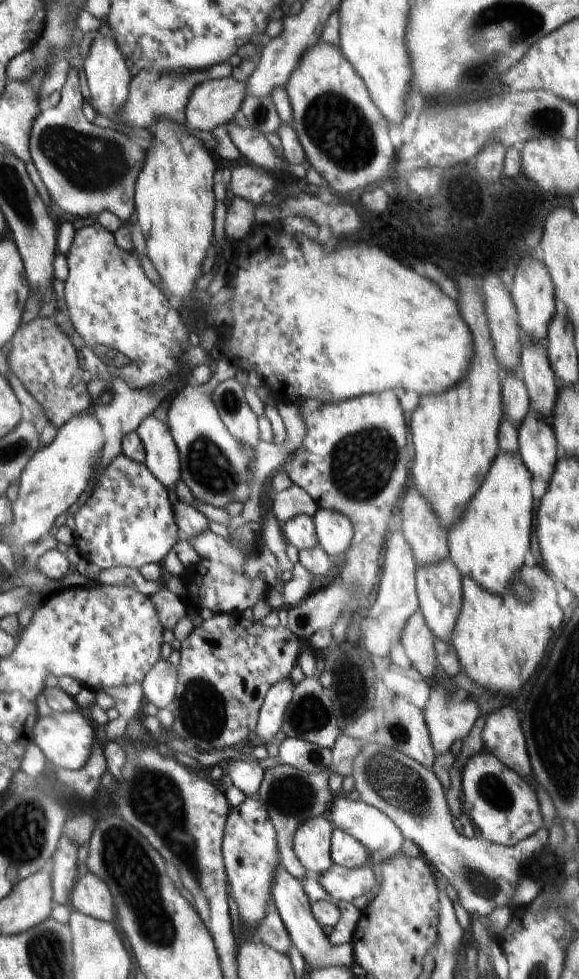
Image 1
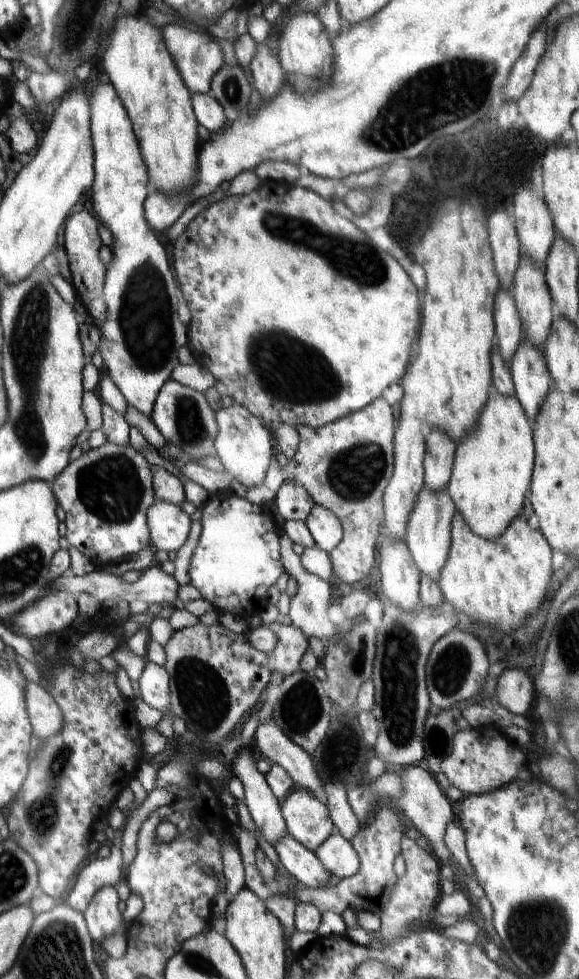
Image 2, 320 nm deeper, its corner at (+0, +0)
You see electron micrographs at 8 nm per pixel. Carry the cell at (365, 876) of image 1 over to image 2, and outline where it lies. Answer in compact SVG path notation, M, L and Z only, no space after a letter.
M286 830L273 846L278 854L280 868L297 881L309 887L329 884L330 874L314 851L306 848Z

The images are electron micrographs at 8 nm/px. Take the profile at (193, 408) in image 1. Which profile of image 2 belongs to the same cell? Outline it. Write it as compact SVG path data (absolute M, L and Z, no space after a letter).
M167 380L156 400L154 412L149 417L166 441L181 448L185 454L184 461L197 464L201 457L215 454L216 415L206 401L204 393L180 384L179 381Z

